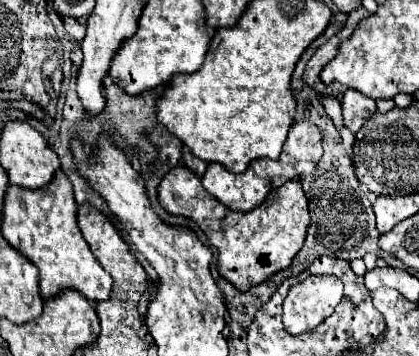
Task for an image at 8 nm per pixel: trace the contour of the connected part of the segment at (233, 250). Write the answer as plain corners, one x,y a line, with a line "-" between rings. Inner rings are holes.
185,166
173,168
169,174
165,174
157,188
157,196
169,214
189,218
205,232
207,240
219,252
219,274
241,292
247,292
251,286
257,286
265,278
287,268
295,254
301,250
309,226
307,198
297,180
285,182
273,190
259,208
251,210
251,214
231,212
231,216
227,216
229,208
225,208
221,202
215,202
215,198
203,190
201,178

